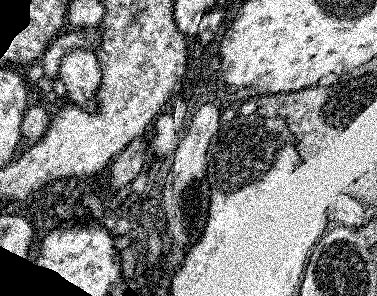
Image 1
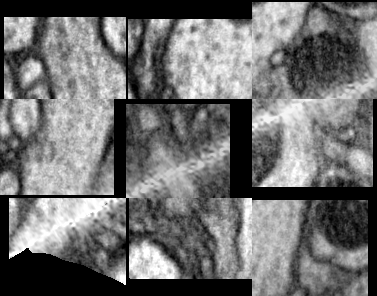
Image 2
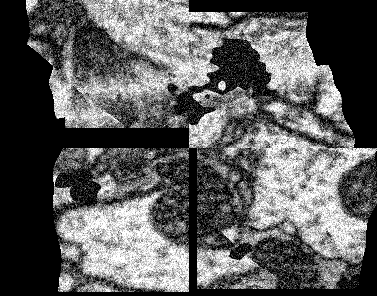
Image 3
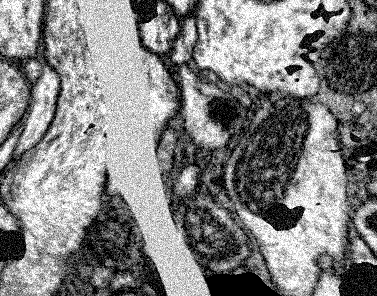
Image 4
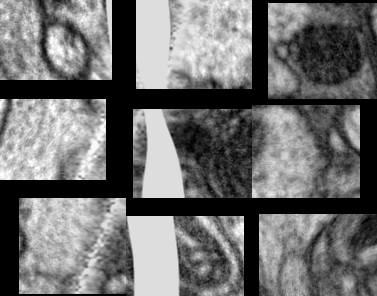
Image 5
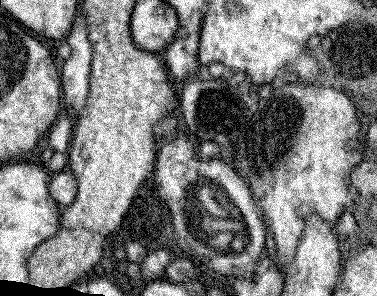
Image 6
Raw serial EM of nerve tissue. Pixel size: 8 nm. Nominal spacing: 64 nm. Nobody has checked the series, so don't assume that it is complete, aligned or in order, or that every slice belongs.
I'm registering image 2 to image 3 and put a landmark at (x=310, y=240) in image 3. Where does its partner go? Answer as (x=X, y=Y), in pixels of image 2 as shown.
(x=289, y=38)

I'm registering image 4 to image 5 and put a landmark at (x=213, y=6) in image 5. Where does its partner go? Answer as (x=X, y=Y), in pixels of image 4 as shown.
(x=246, y=24)

